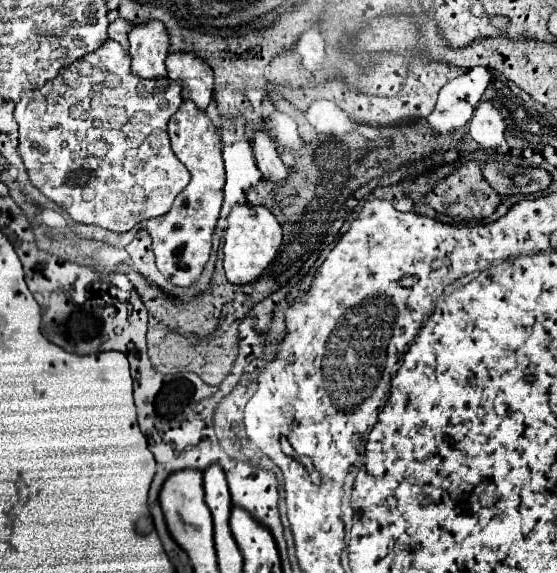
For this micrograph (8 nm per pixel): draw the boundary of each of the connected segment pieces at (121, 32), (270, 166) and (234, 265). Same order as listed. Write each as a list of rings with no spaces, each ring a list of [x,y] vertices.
[[[117,18],[117,20],[111,22],[111,26],[109,26],[109,38],[111,38],[111,40],[117,40],[123,48],[127,48],[127,46],[129,46],[127,34],[129,34],[131,28],[133,28],[133,24],[129,24],[129,20]]]
[[[257,130],[253,136],[253,154],[257,160],[257,166],[263,174],[265,180],[271,182],[283,182],[289,174],[289,168],[281,162],[279,152],[277,152],[277,144],[273,142],[273,138],[269,136],[267,130]]]
[[[235,204],[227,216],[227,228],[223,234],[223,268],[233,284],[249,284],[261,276],[261,272],[273,262],[277,248],[281,246],[281,226],[275,216],[263,206]]]

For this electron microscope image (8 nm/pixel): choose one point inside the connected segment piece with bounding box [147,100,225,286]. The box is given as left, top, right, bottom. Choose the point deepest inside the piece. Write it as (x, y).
(182, 238)

